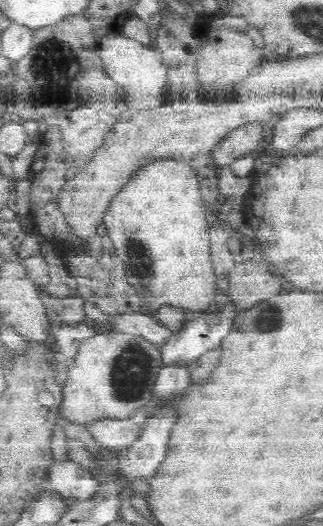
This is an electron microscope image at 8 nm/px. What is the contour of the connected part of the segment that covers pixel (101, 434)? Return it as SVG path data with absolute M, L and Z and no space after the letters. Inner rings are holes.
M101 416L95 420L87 420L83 426L91 432L95 440L101 440L101 445L117 448L122 445L129 446L142 434L133 418L119 419Z

